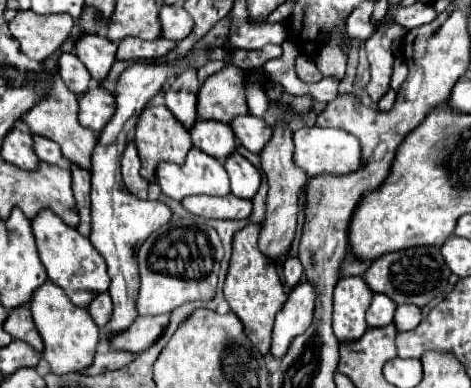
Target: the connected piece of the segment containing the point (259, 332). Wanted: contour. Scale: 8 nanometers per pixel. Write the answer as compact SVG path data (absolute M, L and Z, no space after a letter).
M253 224L253 226L245 226L239 234L235 234L233 256L231 256L223 292L225 292L225 300L231 306L231 312L237 314L237 318L243 322L247 338L265 356L269 354L269 348L271 348L271 330L273 330L275 314L283 308L287 294L283 290L275 264L269 258L265 258L257 248L259 230L261 226Z

